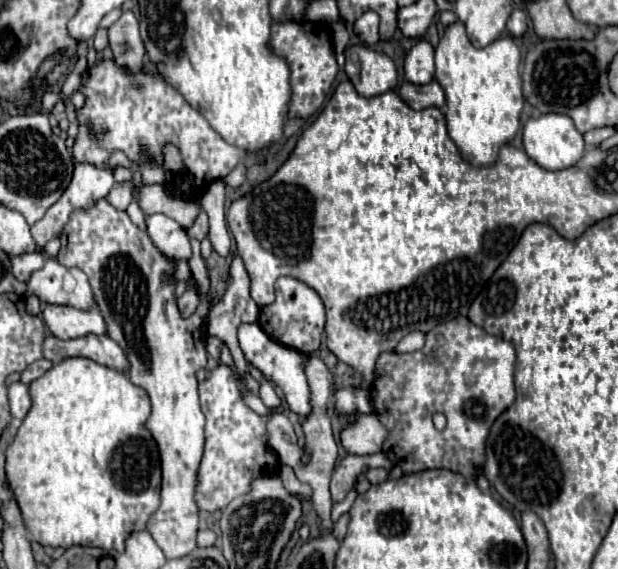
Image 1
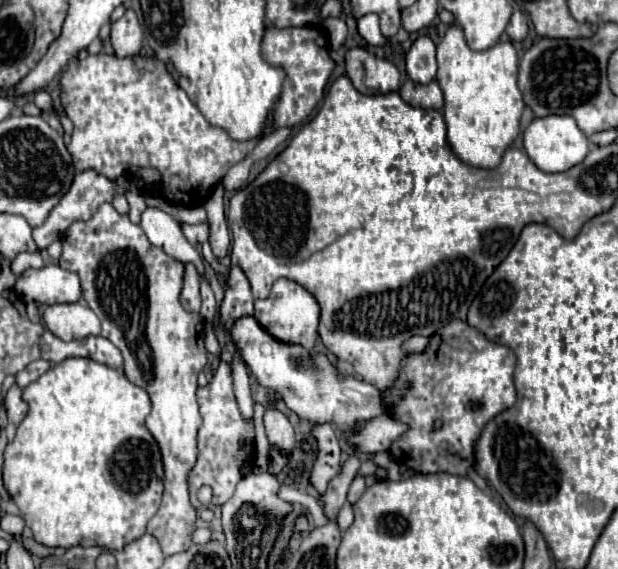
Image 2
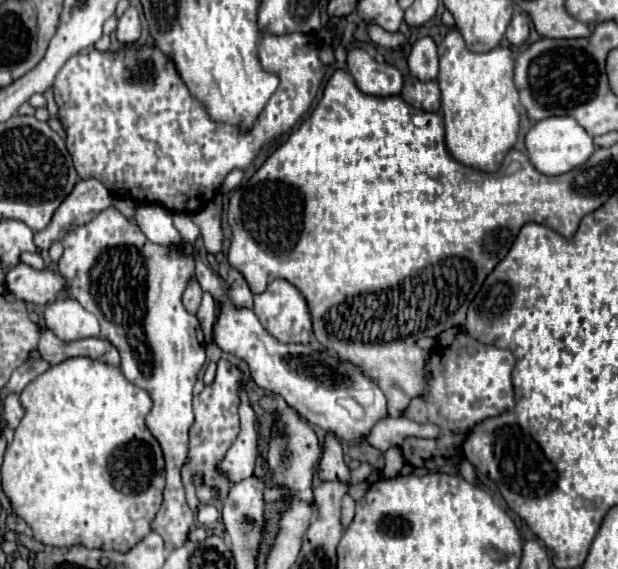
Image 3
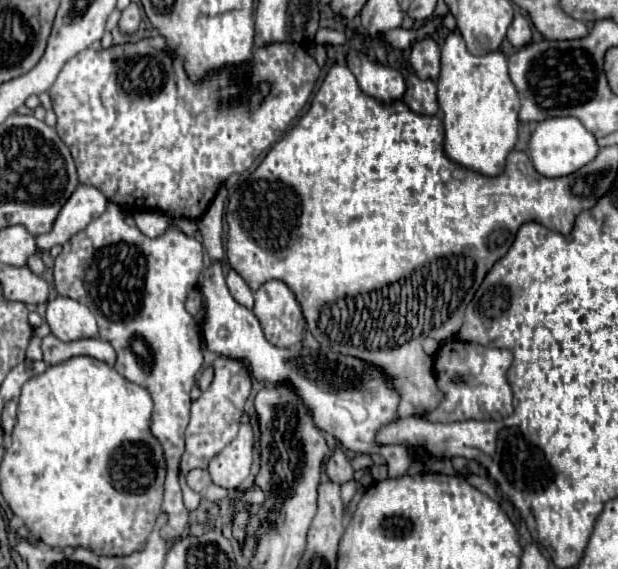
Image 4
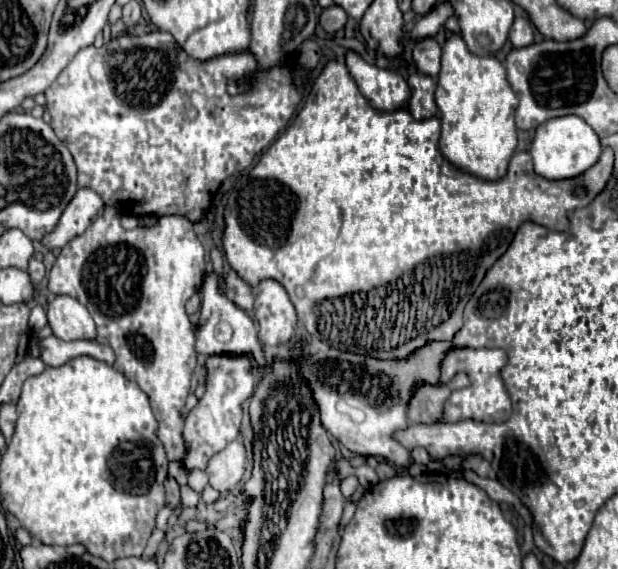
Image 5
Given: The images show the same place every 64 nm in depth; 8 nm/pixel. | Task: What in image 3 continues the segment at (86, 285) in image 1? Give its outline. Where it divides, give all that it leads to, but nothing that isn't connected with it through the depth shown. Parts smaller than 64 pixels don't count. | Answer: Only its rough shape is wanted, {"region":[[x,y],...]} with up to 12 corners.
{"region":[[8,268],[14,298],[38,306],[68,296],[58,272]]}

